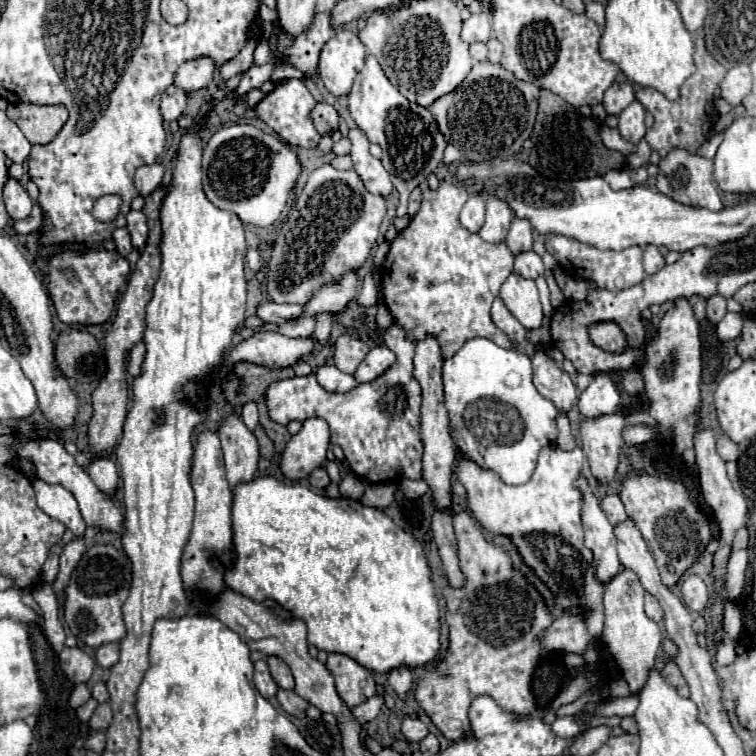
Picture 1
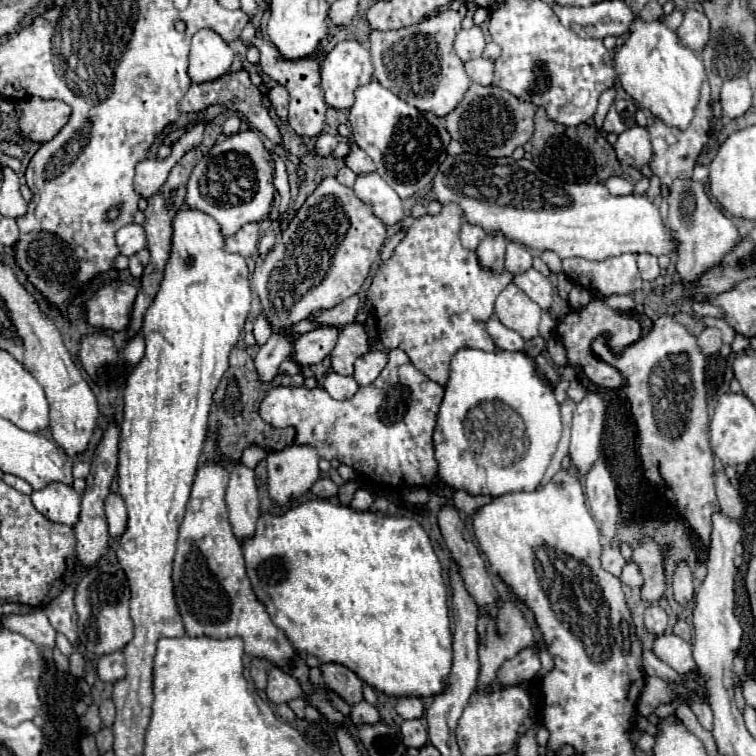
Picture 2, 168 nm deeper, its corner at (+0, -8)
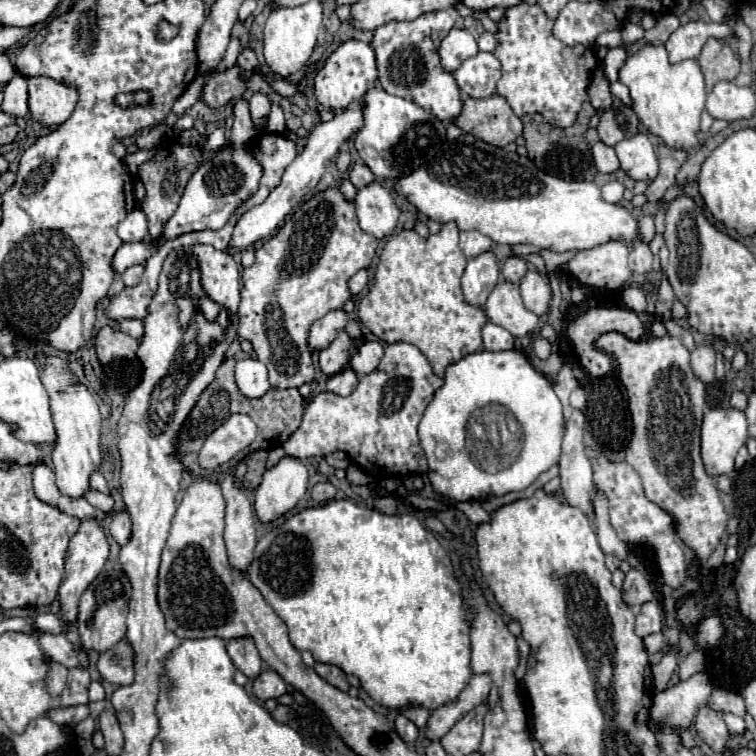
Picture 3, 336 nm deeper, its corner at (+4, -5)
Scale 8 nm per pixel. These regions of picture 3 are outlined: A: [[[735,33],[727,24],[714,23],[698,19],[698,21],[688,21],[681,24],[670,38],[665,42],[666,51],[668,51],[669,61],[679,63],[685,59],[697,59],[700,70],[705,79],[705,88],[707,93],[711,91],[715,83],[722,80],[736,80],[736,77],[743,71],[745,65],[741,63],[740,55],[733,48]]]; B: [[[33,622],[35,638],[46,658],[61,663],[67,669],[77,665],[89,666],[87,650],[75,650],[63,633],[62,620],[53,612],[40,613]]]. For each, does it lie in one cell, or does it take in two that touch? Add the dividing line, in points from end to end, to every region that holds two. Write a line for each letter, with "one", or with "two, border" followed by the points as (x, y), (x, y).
A: two, border (731, 43), (727, 39), (712, 36), (704, 43), (697, 58)
B: two, border (35, 628), (53, 633), (62, 633)

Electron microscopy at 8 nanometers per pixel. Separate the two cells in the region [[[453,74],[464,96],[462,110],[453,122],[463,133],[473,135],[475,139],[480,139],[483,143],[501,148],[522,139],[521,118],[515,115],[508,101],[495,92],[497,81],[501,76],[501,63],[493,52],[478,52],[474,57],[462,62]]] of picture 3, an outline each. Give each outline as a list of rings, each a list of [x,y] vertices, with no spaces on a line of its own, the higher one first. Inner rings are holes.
[[[478,52],[454,71],[462,96],[486,98],[494,94],[501,76],[501,63],[493,52]]]
[[[496,92],[482,99],[465,96],[462,110],[453,122],[463,133],[495,147],[503,148],[511,142],[520,141],[523,136],[521,118]]]

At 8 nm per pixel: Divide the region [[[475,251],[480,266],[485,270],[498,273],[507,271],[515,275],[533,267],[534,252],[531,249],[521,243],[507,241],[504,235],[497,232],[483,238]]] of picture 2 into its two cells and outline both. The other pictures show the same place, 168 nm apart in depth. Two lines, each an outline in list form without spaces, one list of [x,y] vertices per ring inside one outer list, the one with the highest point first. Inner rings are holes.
[[[497,232],[494,235],[487,235],[475,250],[480,266],[493,272],[505,272],[506,248],[507,240],[504,239],[504,235]]]
[[[507,241],[505,251],[505,271],[510,274],[522,274],[533,267],[534,252],[521,243]]]

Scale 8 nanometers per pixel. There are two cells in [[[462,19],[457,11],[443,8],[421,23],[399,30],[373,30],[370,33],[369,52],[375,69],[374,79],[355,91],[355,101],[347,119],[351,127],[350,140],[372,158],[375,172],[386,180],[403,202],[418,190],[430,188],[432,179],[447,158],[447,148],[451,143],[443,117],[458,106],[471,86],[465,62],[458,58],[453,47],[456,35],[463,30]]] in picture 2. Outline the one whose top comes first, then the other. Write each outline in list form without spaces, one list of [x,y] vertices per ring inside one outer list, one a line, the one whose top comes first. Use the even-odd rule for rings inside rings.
[[[443,8],[409,27],[371,31],[369,52],[375,69],[373,77],[417,110],[430,112],[439,118],[446,117],[458,106],[471,86],[470,77],[465,72],[465,62],[458,58],[453,47],[456,35],[463,30],[462,19],[457,11]]]
[[[375,78],[365,86],[359,86],[355,91],[355,101],[348,115],[348,124],[351,127],[350,140],[356,143],[372,158],[376,165],[376,173],[382,176],[386,183],[392,187],[403,202],[414,196],[422,188],[430,188],[432,179],[439,171],[442,162],[447,158],[447,148],[451,143],[449,132],[446,131],[443,118],[434,116],[430,112],[421,112],[416,107],[404,102],[385,88]]]

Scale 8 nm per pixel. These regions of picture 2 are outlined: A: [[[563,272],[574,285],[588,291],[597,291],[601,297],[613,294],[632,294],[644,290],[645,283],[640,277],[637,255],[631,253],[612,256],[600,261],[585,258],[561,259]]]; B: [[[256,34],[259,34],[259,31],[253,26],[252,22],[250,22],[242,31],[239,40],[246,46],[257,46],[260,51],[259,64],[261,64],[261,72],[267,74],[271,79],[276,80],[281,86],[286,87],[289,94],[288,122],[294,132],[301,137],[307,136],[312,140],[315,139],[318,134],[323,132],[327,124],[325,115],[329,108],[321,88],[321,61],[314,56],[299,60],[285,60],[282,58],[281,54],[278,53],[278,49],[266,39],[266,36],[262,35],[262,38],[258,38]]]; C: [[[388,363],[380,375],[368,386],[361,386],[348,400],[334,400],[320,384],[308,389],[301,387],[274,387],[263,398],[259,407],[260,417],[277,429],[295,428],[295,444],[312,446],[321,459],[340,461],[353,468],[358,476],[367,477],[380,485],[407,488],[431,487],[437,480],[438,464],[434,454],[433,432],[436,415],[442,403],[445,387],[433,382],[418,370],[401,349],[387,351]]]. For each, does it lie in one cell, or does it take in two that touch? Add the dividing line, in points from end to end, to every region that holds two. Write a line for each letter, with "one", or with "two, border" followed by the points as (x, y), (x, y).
A: one
B: one
C: one

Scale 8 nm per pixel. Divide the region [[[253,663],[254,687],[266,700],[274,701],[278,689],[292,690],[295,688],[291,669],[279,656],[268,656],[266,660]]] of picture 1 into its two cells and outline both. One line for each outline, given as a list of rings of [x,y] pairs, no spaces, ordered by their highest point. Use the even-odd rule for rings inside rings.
[[[268,656],[265,660],[268,663],[270,675],[279,689],[292,690],[295,688],[294,676],[290,667],[279,656]]]
[[[258,660],[254,663],[254,677],[253,684],[256,690],[266,700],[274,701],[276,694],[278,693],[278,684],[274,682],[270,675],[268,663],[265,660]]]

